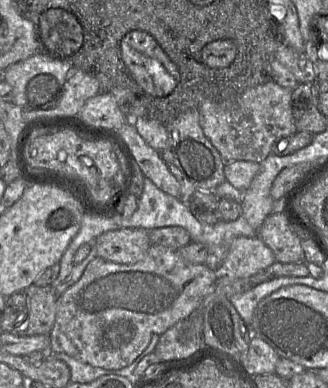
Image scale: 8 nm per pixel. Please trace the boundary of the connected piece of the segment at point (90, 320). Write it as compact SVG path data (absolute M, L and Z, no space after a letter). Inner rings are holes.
M151 245L145 258L134 264L116 264L97 256L79 281L58 296L56 319L49 334L50 346L54 353L65 353L94 367L127 367L148 347L152 335L163 334L199 309L216 280L215 270L206 264L189 263L181 257L179 250L165 246Z

